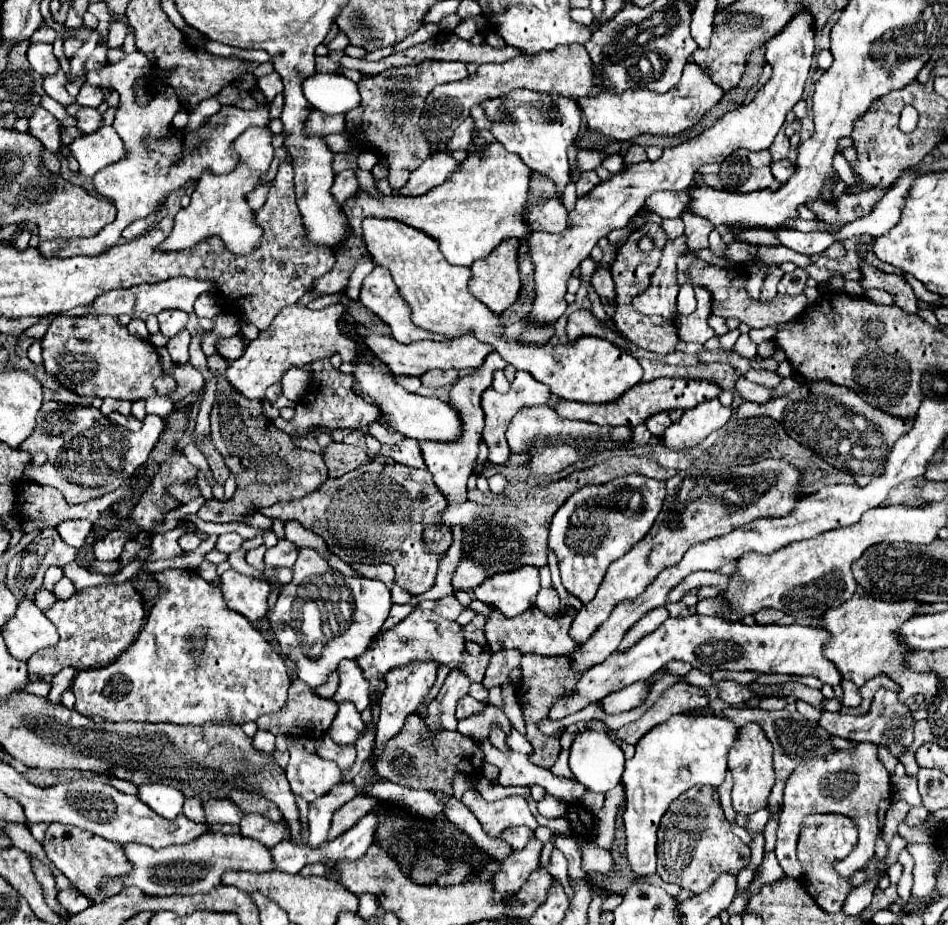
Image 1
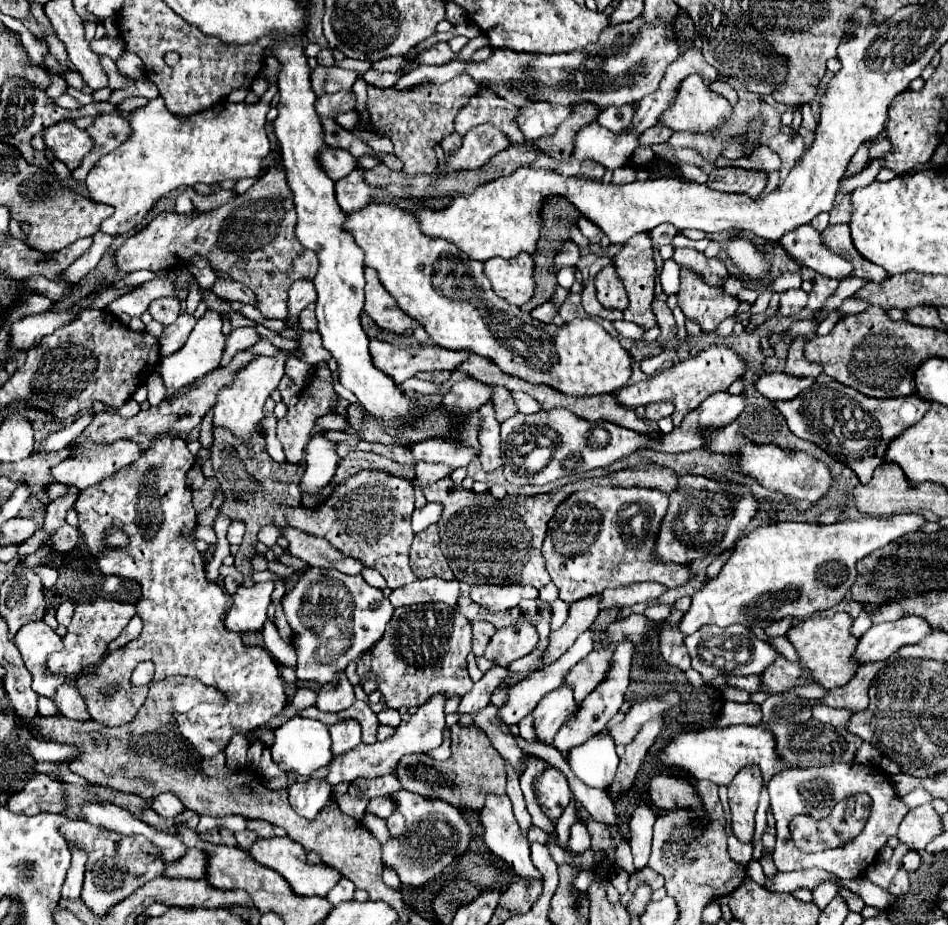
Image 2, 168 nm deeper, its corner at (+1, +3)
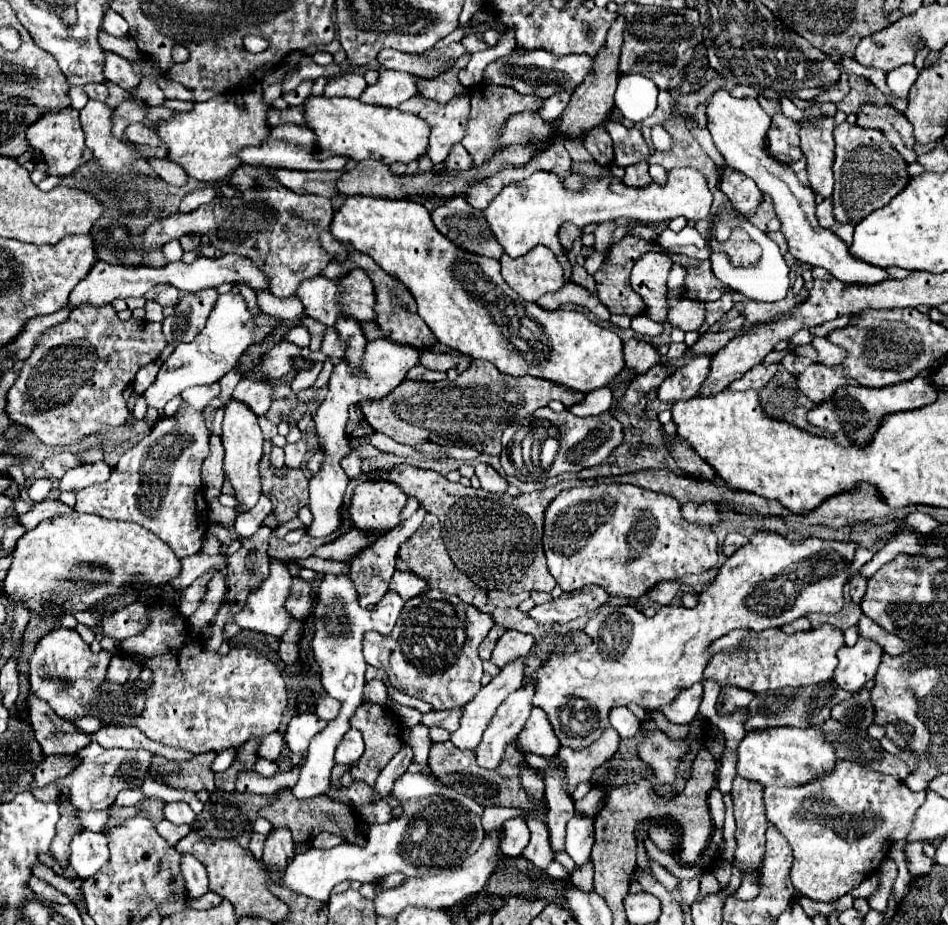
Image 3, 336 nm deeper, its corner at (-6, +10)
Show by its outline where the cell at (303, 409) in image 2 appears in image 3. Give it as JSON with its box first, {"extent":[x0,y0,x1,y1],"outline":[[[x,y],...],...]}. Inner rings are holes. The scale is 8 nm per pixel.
{"extent":[285,432,307,468],"outline":[[[301,432],[301,440],[291,444],[291,446],[285,446],[285,466],[291,466],[291,468],[299,468],[305,454],[307,454],[307,432]]]}

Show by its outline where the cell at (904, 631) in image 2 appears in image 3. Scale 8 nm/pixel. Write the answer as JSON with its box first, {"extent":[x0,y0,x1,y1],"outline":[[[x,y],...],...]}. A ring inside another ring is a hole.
{"extent":[833,638,883,690],"outline":[[[859,638],[855,646],[843,646],[837,652],[839,666],[835,670],[833,680],[843,688],[843,690],[861,690],[869,680],[873,680],[879,660],[883,656],[881,646],[877,646],[875,640],[869,638]]]}

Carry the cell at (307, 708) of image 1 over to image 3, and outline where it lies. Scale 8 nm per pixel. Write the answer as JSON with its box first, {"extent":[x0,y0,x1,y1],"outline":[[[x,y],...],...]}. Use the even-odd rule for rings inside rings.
{"extent":[349,702,399,784],"outline":[[[363,702],[353,718],[349,720],[349,724],[357,730],[361,730],[363,734],[363,740],[365,740],[365,754],[359,758],[359,762],[351,768],[351,774],[353,774],[353,780],[363,780],[367,784],[375,784],[379,772],[385,768],[385,764],[389,762],[389,758],[393,758],[395,752],[399,752],[399,742],[397,742],[397,734],[399,734],[399,724],[391,712],[391,708],[387,706],[379,706],[379,704],[369,704],[369,702]]]}

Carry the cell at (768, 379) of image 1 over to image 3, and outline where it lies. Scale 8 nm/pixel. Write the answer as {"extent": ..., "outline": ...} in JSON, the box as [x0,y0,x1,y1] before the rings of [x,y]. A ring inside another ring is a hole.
{"extent":[811,338,845,368],"outline":[[[813,338],[811,346],[817,350],[819,354],[819,362],[833,368],[833,366],[839,366],[845,358],[845,350],[841,350],[839,346],[827,342],[827,338]]]}

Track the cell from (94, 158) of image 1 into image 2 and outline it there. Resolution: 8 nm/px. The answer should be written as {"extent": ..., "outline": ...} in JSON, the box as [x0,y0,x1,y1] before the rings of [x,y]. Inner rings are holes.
{"extent":[44,119,92,171],"outline":[[[72,119],[58,121],[44,131],[44,143],[54,151],[54,157],[74,171],[82,157],[92,149],[92,141],[86,131],[78,129]]]}

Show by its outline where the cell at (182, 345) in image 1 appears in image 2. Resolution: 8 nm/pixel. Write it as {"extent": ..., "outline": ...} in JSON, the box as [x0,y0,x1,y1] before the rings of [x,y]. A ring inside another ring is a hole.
{"extent":[160,313,196,357],"outline":[[[182,313],[174,323],[166,325],[164,333],[160,335],[160,355],[166,357],[176,353],[186,343],[194,325],[196,325],[196,319],[190,313]]]}

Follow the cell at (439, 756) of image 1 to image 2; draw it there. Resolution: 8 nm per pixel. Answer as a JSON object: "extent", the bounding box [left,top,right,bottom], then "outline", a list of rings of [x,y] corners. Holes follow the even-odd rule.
{"extent":[396,727,506,811],"outline":[[[452,727],[452,755],[440,763],[438,767],[430,765],[430,757],[426,755],[408,755],[400,761],[396,769],[396,777],[404,785],[404,789],[414,791],[424,797],[444,799],[458,809],[480,811],[484,807],[486,795],[506,795],[506,769],[498,751],[490,745],[490,739],[480,727]]]}

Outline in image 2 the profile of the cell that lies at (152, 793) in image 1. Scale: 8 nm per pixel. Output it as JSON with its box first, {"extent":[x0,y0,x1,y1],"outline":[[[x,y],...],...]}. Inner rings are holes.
{"extent":[152,793,186,819],"outline":[[[162,793],[162,797],[158,797],[158,801],[152,801],[152,809],[164,819],[176,819],[178,815],[184,813],[186,807],[172,793]]]}

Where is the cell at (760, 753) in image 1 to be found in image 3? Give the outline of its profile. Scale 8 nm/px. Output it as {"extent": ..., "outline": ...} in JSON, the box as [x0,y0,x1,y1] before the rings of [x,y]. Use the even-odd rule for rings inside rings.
{"extent":[731,780,765,870],"outline":[[[733,780],[731,798],[735,804],[737,820],[737,852],[735,860],[741,870],[751,866],[761,866],[761,856],[765,852],[765,804],[763,786],[753,780]]]}

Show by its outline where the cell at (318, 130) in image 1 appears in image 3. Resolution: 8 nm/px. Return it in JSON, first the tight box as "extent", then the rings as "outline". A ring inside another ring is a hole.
{"extent":[325,74,367,98],"outline":[[[343,74],[343,76],[331,80],[325,86],[325,96],[329,96],[329,98],[333,98],[333,96],[359,98],[365,88],[367,88],[367,82],[365,82],[363,76],[359,76],[359,74]]]}

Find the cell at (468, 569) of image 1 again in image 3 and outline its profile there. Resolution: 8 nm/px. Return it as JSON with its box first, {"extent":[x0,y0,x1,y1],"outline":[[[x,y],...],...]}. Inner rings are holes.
{"extent":[389,570,429,602],"outline":[[[399,570],[393,574],[389,582],[389,590],[397,592],[405,602],[413,596],[419,596],[427,586],[429,586],[427,578],[421,578],[413,572],[399,572]]]}

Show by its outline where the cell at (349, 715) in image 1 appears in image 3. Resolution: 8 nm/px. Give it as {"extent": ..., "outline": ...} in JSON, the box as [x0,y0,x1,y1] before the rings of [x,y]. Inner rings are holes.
{"extent":[335,728,365,764],"outline":[[[349,728],[349,732],[343,736],[343,740],[339,742],[337,750],[335,750],[335,762],[337,764],[355,764],[361,756],[363,756],[365,744],[363,744],[363,736],[359,730]]]}

